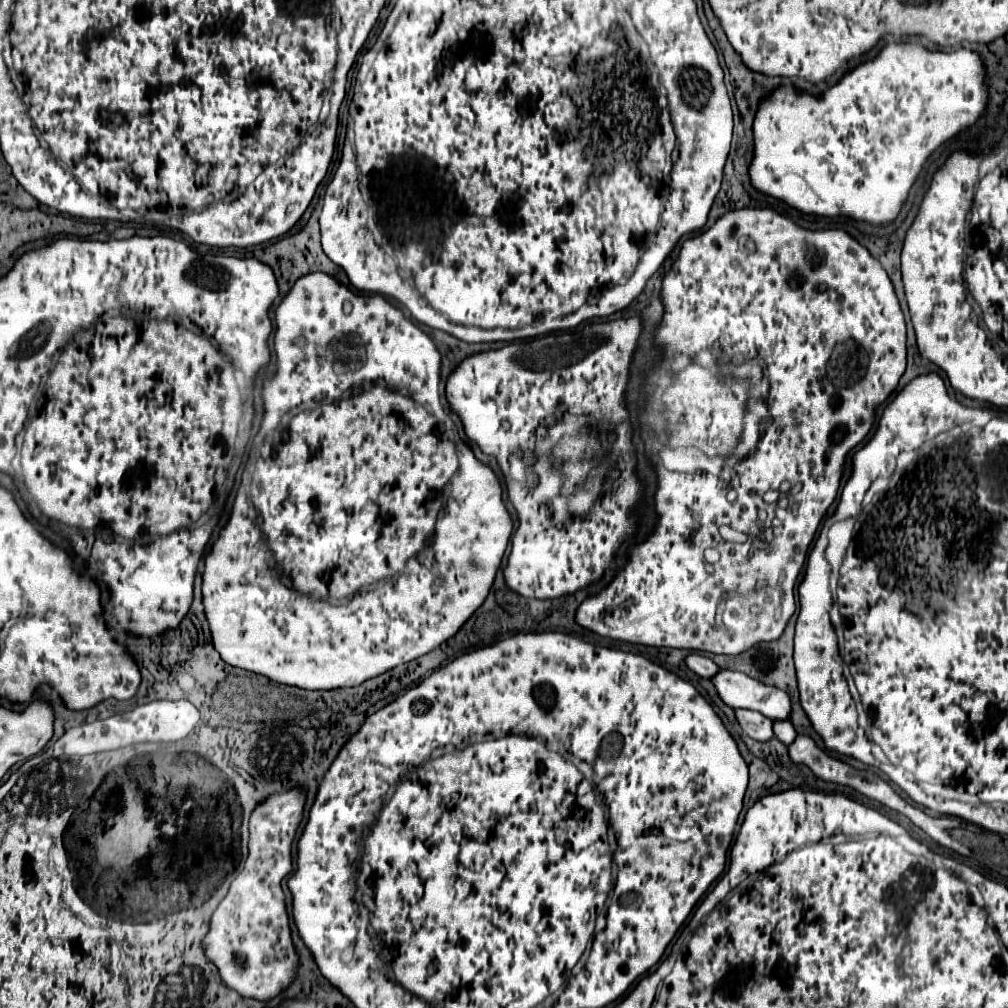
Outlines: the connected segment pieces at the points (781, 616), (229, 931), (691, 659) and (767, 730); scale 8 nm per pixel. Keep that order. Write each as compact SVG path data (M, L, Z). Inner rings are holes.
M743 208L743 210L727 212L705 234L695 236L693 240L685 242L685 246L681 248L681 256L679 256L677 264L673 264L673 268L663 278L661 300L665 304L665 314L663 314L663 322L657 328L655 336L657 336L657 344L661 344L665 350L679 352L679 354L685 354L689 358L695 358L699 352L709 352L713 358L717 356L719 365L722 365L723 362L723 364L729 364L729 366L731 364L733 366L741 366L741 364L745 364L749 360L759 358L759 364L761 364L763 374L765 374L763 380L769 380L769 398L767 398L769 424L765 426L765 432L761 434L761 438L757 442L757 450L751 456L747 456L741 462L737 462L735 468L725 466L721 470L721 476L713 476L709 472L681 474L681 472L670 472L660 464L655 464L657 476L659 476L659 488L657 488L657 494L655 494L655 508L657 508L657 514L659 514L659 522L657 522L655 532L643 544L639 544L639 546L635 546L631 550L629 564L615 576L615 580L603 592L599 592L597 596L587 598L577 608L575 620L577 620L579 626L583 626L583 628L587 628L587 630L591 630L591 632L595 632L595 634L599 634L603 638L613 638L613 640L621 640L621 642L645 644L645 646L657 646L657 648L671 646L671 648L703 650L703 652L713 652L713 654L739 654L739 652L755 646L761 640L765 640L765 642L777 640L783 634L787 620L795 612L793 586L795 586L797 576L799 576L799 572L803 568L803 562L805 562L809 544L815 538L815 532L819 528L819 522L823 520L827 508L831 506L831 502L837 496L837 488L839 488L839 480L841 480L841 468L843 468L843 462L845 462L845 454L851 450L851 444L859 444L869 434L871 424L875 420L875 408L881 402L887 400L887 396L897 388L899 378L905 372L905 356L907 356L907 350L905 350L905 320L903 320L903 314L901 314L901 308L899 308L899 300L895 296L895 290L893 290L893 284L891 284L887 272L849 234L845 234L843 230L819 230L819 232L803 230L797 224L793 224L789 218L777 214L771 208ZM849 338L851 340L859 340L859 344L863 344L863 348L867 348L867 354L871 356L871 368L867 368L867 376L863 376L863 380L829 380L827 378L827 356L831 356L831 348L835 348L835 344L839 344L839 340L849 340ZM831 444L833 444L833 450L839 452L839 456L833 454L833 460L835 462L831 462L827 458L827 450L831 448ZM783 480L787 480L793 486L791 492L789 492L789 500L791 502L787 504L789 506L789 512L787 512L787 508L777 508L775 510L775 516L781 522L785 522L785 524L777 526L777 534L773 536L773 540L769 542L767 548L759 548L759 550L747 554L747 550L743 550L743 544L725 542L719 536L719 526L723 526L723 524L727 524L727 526L731 526L735 530L753 530L757 512L769 508L769 504L763 502L763 494L767 492L767 488L779 488ZM727 484L731 484L733 490L737 492L737 500L733 504L727 502L727 498L725 498L727 496ZM709 546L711 548L719 548L719 552L721 552L721 560L715 562L715 564L709 564L703 558L703 550L709 548ZM759 580L763 580L763 620L759 620Z
M291 788L291 792L275 792L257 804L249 818L249 856L245 868L219 902L211 916L209 932L201 940L205 956L211 958L227 988L259 1002L269 1002L285 992L295 980L295 968L299 968L281 882L293 872L291 844L303 820L305 802L307 792Z
M689 654L685 658L685 664L689 670L693 670L695 674L699 674L703 678L711 678L715 672L719 672L719 666L715 662L711 662L709 658L699 656L699 654Z
M735 708L735 718L739 722L739 726L743 728L743 732L759 742L767 742L773 736L771 730L771 720L767 720L763 714L753 712L753 710L741 710Z

